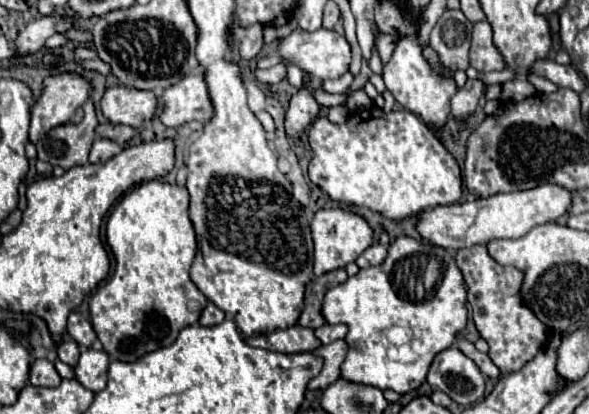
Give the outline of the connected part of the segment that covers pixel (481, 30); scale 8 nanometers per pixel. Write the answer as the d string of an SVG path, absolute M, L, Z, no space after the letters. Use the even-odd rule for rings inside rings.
M477 22L473 26L473 40L471 40L471 52L469 52L471 66L481 70L481 72L491 72L491 70L505 70L507 64L493 44L493 34L491 34L491 24Z

